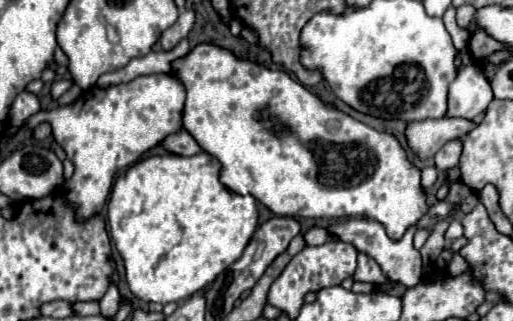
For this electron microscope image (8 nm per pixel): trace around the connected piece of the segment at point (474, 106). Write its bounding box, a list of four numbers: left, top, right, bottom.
[447,64,493,120]

